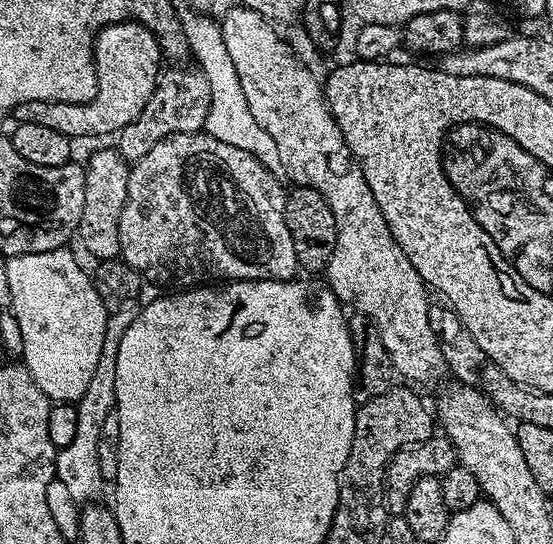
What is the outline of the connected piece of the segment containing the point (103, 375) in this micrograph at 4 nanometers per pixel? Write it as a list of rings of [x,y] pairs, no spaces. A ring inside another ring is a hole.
[[[122,306],[110,311],[107,330],[103,334],[103,354],[99,354],[99,362],[95,366],[95,375],[91,377],[91,383],[87,385],[87,390],[83,390],[81,399],[76,401],[79,422],[75,429],[75,438],[67,446],[57,449],[57,474],[55,479],[63,482],[67,494],[73,499],[74,504],[84,506],[98,499],[103,481],[99,474],[99,454],[96,448],[99,446],[99,433],[103,427],[103,421],[107,419],[107,414],[115,411],[117,403],[115,402],[115,354],[119,354],[119,342],[123,342],[123,334],[127,334],[127,326],[136,318],[138,309],[133,306]]]

